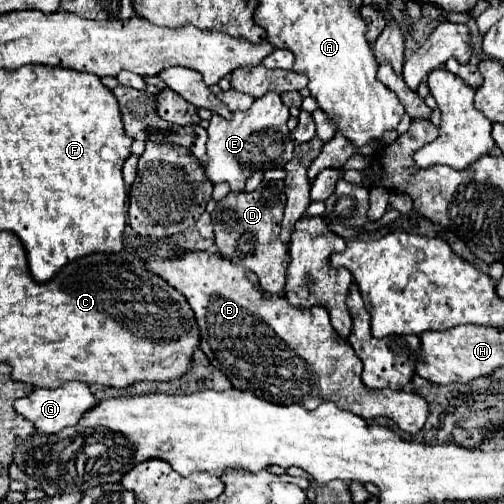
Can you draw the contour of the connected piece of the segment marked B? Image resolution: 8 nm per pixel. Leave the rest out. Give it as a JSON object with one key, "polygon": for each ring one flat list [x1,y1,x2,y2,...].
{"polygon":[[159,245,159,249,155,253,149,253,149,257,145,259,147,267,153,273,157,273,161,279,165,279,171,287,175,287,181,295,185,295,201,331,203,353,233,383,235,389,251,391,259,399,271,403,279,403,279,405,297,403,305,409,315,409,323,401,333,401,339,409,351,411,363,417,365,421,391,419,405,433,421,431,427,419,425,399,419,397,417,393,391,391,391,389,367,391,361,381,363,370,361,359,353,353,353,347,349,343,341,341,325,309,317,307,317,309,303,311,289,305,285,297,261,293,247,269,241,269,239,265,221,259,217,253,209,255,205,251,197,251,197,253,185,253,181,257,169,257,169,253,171,253,169,245]]}

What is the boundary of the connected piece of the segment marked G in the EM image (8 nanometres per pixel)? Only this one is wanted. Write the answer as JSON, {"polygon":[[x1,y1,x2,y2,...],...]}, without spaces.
{"polygon":[[67,381,57,389,33,389,27,397,21,397,15,403,15,411,19,415,23,415,27,421,31,421,41,435,53,435,69,425,77,425,79,419,83,417,83,413,93,409,95,405,97,405,97,401,85,383]]}

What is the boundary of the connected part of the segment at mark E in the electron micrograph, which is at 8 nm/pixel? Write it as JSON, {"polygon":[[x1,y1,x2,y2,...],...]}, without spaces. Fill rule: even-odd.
{"polygon":[[267,93,261,99,255,99,253,107,245,113,235,111,233,119,227,121,213,113,207,133,207,161,203,171,211,183,229,183,231,191,241,193,245,181,255,171,265,171,271,167,283,167,293,155,293,143,289,141,289,107,283,105,277,93]]}

